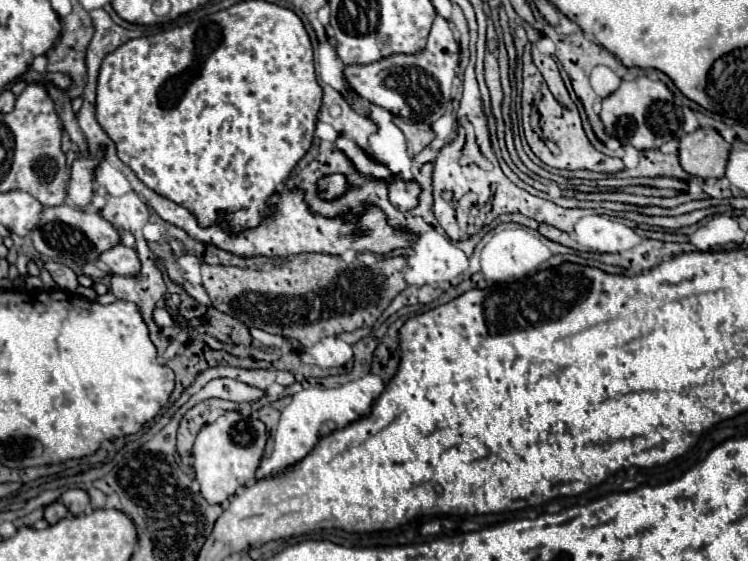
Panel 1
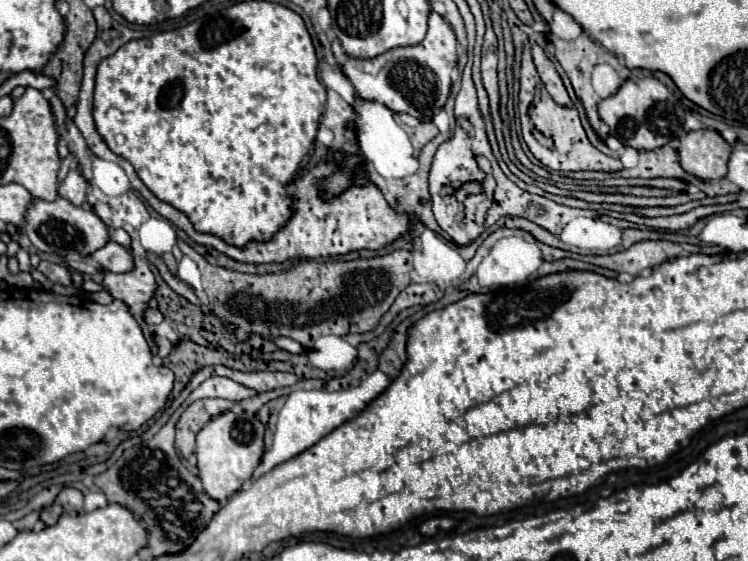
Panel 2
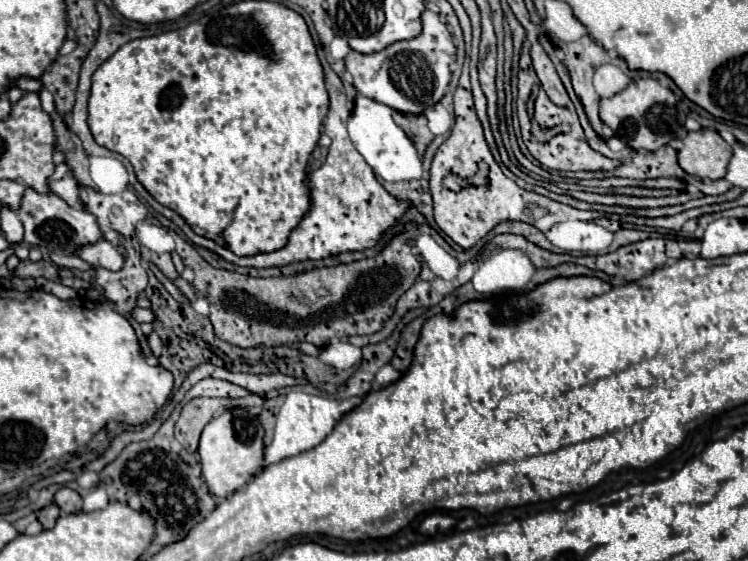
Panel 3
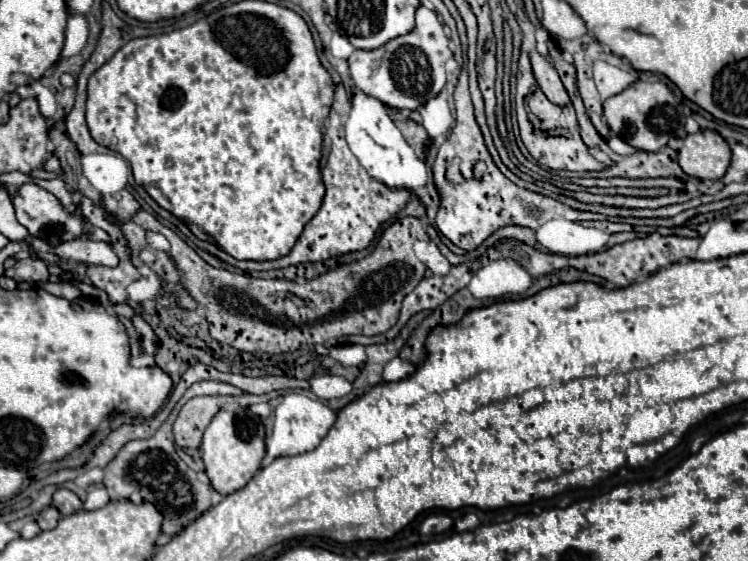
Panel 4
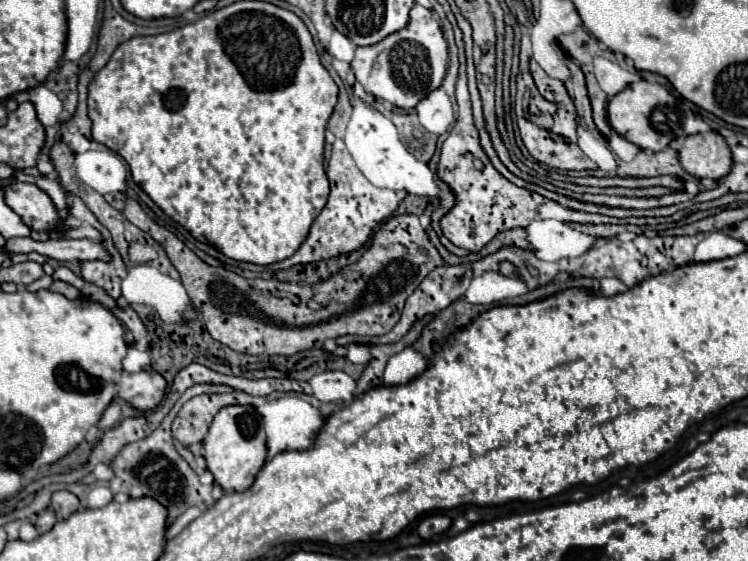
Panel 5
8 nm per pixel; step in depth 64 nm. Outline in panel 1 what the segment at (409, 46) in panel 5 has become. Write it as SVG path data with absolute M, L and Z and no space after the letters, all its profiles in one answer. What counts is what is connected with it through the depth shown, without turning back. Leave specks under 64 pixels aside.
M436 16L426 50L420 56L388 56L388 60L380 60L376 64L366 66L348 66L344 68L344 76L350 88L394 116L420 120L432 126L442 114L448 112L452 102L452 82L456 78L458 68L458 42L450 28L450 22L442 16Z

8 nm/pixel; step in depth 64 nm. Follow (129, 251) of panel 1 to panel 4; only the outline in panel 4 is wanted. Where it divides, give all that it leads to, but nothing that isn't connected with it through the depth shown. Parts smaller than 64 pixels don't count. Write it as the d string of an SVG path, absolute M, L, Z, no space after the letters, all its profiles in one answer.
M90 238L84 240L72 240L72 244L60 244L60 248L54 248L54 252L62 260L76 260L86 266L100 264L100 266L118 266L118 256L114 254L112 246L108 242L96 242Z

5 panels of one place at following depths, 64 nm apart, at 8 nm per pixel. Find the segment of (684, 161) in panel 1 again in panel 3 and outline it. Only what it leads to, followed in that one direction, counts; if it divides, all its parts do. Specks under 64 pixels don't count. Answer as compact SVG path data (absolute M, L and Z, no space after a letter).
M704 128L698 132L688 132L682 142L684 146L678 152L678 164L684 172L710 180L720 180L726 176L732 150L716 130Z

